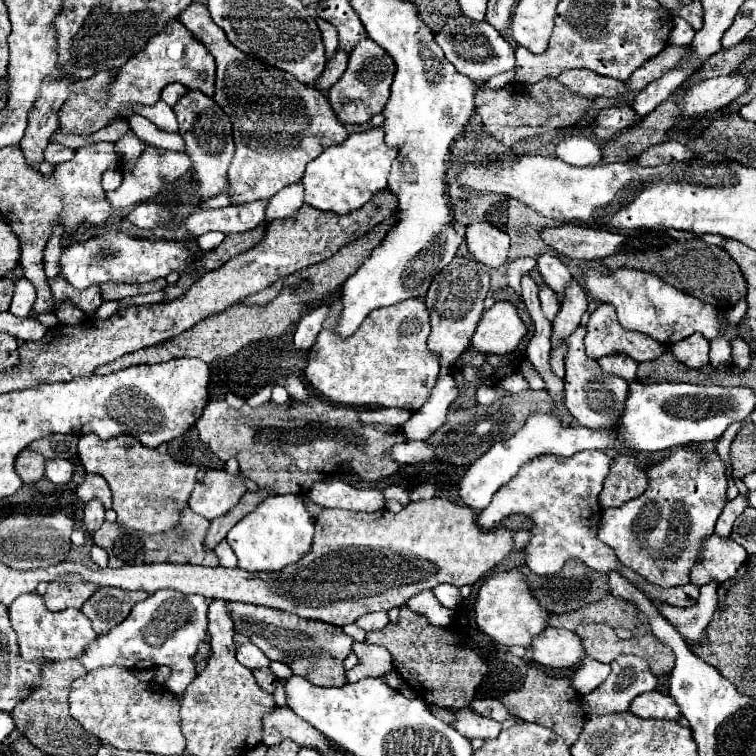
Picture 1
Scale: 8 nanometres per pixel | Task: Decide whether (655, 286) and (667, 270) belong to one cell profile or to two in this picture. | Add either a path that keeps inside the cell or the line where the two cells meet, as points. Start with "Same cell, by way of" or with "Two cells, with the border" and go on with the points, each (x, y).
Two cells, with the border (604, 269), (606, 271), (614, 271), (618, 268), (626, 267), (653, 272), (674, 288), (694, 296), (694, 298), (703, 300), (706, 304), (710, 305)

